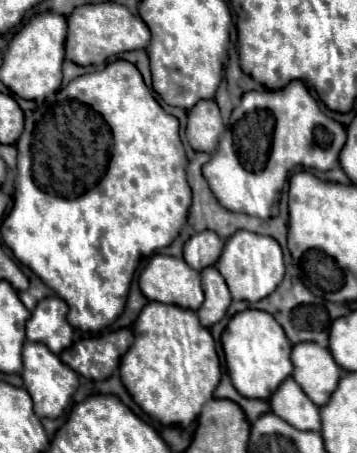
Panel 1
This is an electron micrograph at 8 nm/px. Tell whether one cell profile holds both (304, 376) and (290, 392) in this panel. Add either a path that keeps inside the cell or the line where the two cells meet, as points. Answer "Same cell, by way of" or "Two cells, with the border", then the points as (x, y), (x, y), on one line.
Two cells, with the border (292, 376), (295, 382), (303, 389), (303, 392), (306, 392), (306, 395), (320, 407)

